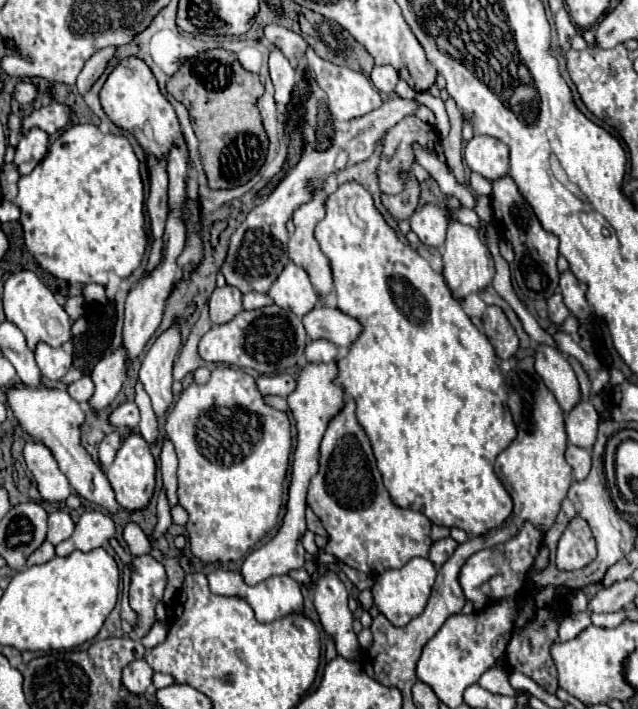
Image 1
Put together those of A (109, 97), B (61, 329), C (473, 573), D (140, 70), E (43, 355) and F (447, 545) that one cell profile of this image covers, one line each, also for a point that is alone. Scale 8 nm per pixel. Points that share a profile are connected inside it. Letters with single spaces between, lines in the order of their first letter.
A D
B
C
E
F

